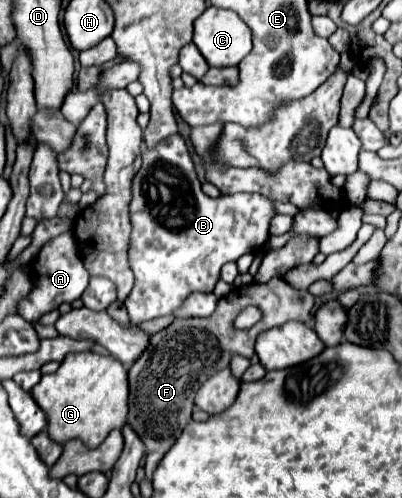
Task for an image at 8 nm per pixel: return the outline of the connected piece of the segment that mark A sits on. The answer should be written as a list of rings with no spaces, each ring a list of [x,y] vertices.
[[[61,233],[59,237],[55,237],[47,245],[43,245],[43,249],[37,255],[33,271],[35,271],[33,289],[31,289],[29,297],[19,303],[19,315],[31,323],[37,321],[43,313],[57,309],[61,303],[65,303],[65,301],[71,303],[71,301],[79,299],[89,283],[89,273],[85,271],[85,267],[81,263],[77,243],[71,233]]]

